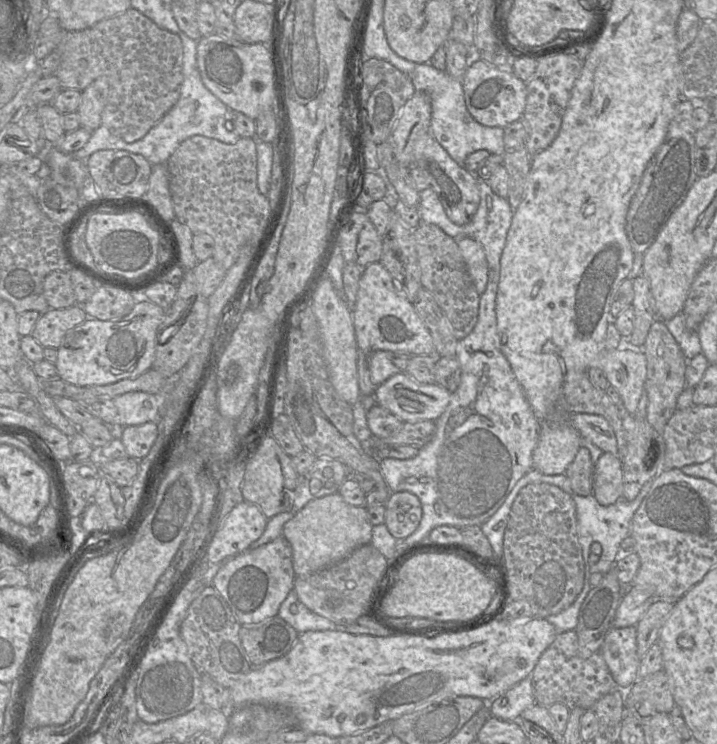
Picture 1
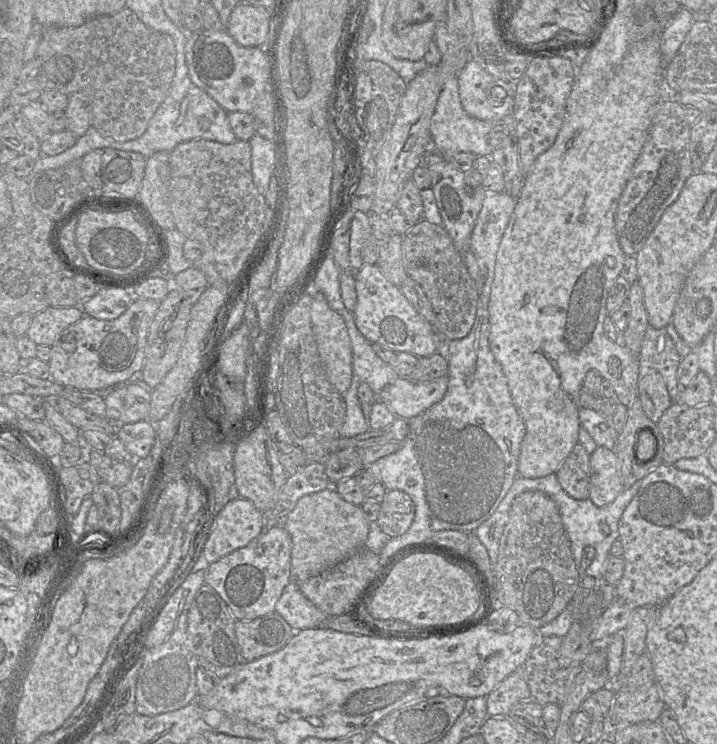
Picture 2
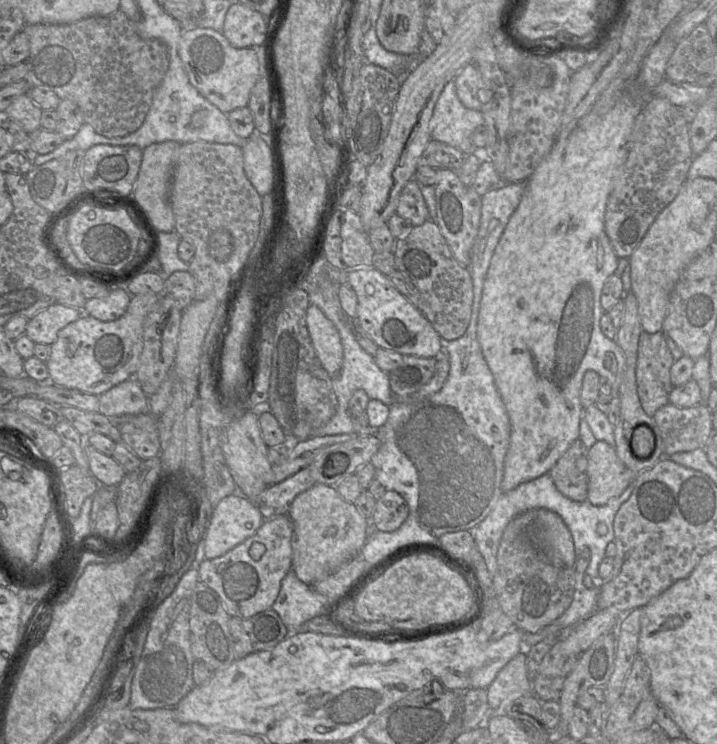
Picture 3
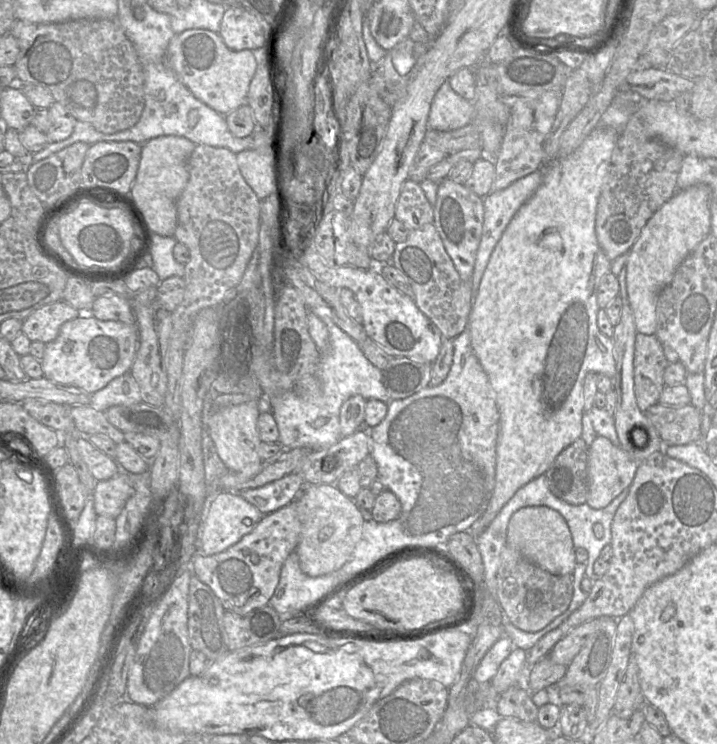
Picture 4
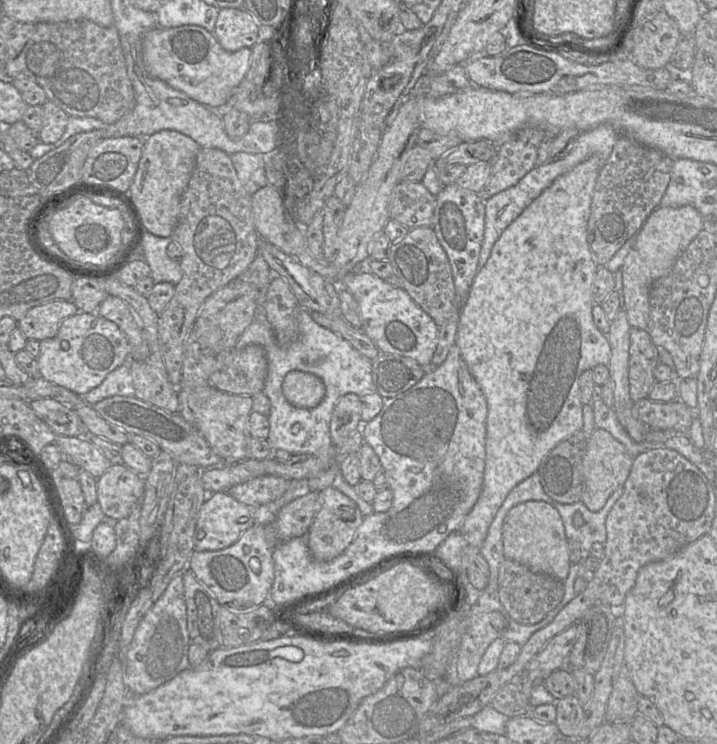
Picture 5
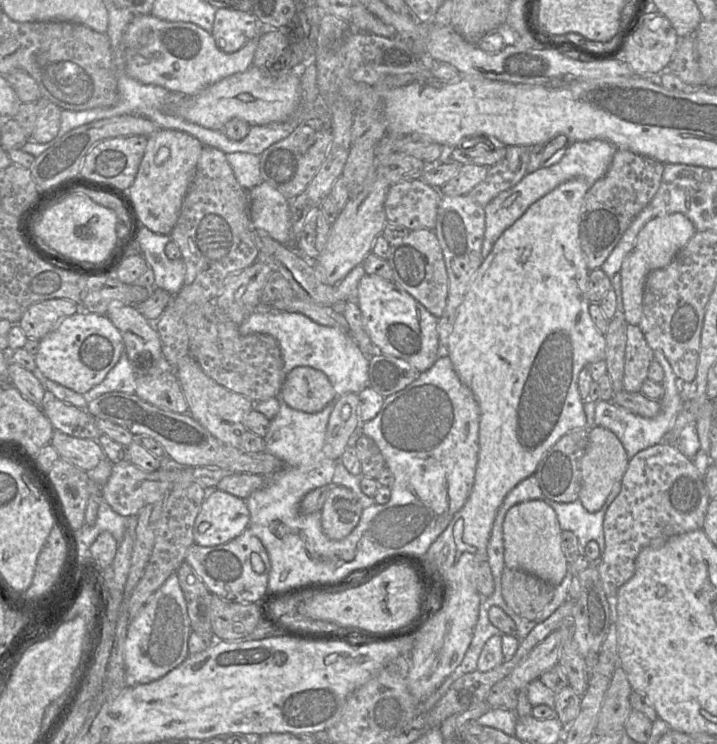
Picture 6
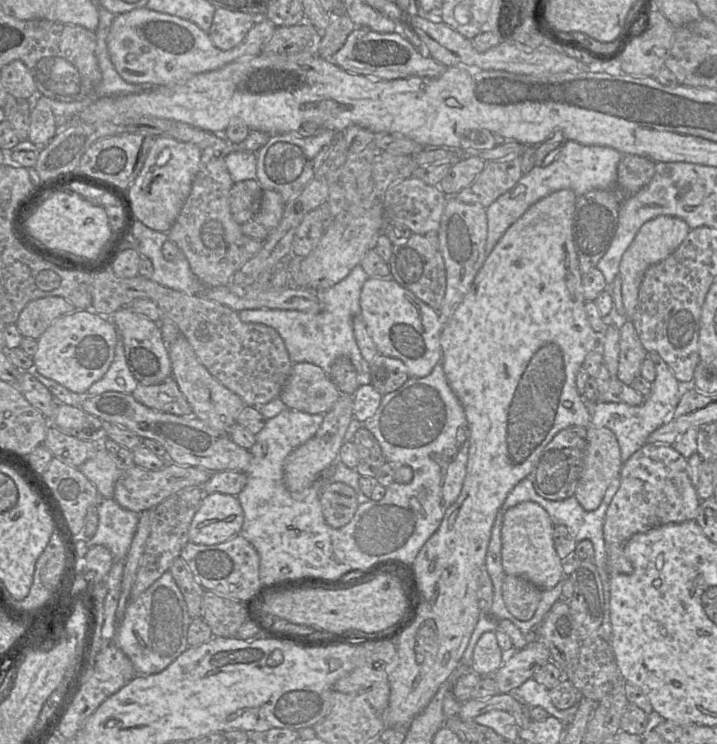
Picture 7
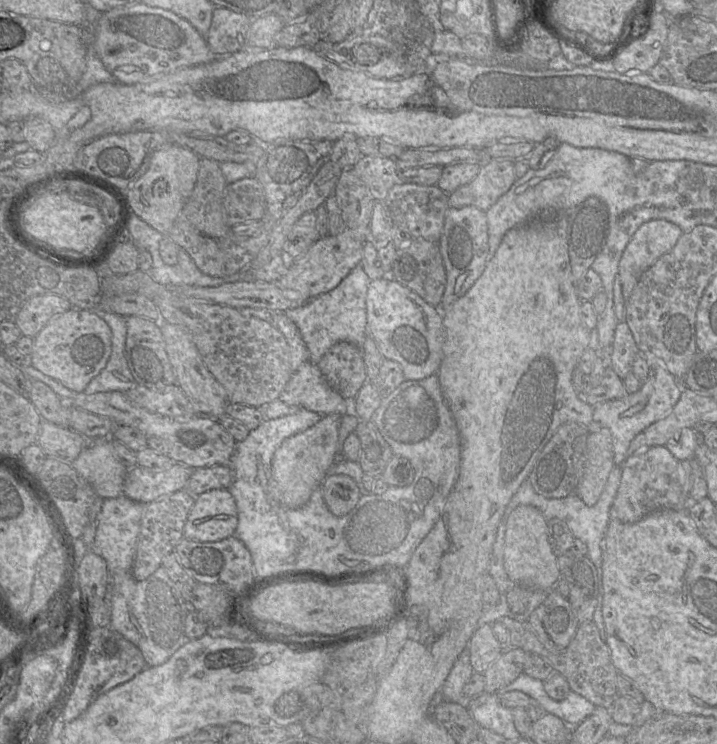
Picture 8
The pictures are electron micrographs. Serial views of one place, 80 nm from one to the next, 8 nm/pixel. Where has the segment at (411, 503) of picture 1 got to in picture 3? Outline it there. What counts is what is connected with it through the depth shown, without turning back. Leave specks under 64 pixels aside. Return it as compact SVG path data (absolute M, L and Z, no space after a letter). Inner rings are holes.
M387 490L376 501L371 520L379 531L393 532L404 523L408 515L409 506L406 500L398 492Z

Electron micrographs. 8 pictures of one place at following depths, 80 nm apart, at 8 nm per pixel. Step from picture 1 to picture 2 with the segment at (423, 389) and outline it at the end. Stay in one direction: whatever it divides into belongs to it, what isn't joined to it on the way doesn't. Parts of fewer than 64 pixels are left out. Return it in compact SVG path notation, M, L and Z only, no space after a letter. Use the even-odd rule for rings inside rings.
M448 376L426 383L413 383L397 377L387 384L377 399L399 418L409 420L440 402L448 385Z

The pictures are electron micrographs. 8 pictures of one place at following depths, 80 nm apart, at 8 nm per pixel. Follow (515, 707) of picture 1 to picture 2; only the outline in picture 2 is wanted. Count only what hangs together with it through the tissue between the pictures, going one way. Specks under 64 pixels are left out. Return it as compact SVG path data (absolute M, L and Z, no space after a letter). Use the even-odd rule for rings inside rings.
M524 665L509 674L486 698L489 717L508 716L515 703L531 699Z

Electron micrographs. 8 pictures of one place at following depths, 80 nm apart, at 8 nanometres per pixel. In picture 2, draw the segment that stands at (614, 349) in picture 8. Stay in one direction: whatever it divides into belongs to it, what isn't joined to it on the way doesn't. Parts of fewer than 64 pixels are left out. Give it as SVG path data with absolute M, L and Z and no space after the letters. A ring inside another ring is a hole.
M649 326L639 354L638 397L645 414L656 424L668 408L678 403L679 392L682 388L678 382L677 370L681 360L667 330Z

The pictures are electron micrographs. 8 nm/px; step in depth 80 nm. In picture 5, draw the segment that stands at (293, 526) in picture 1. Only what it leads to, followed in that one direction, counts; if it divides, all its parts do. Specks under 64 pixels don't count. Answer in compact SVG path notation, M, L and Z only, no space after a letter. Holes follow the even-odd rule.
M333 486L323 489L319 494L321 494L321 509L309 527L307 544L316 561L328 562L341 555L351 544L364 516L354 501Z

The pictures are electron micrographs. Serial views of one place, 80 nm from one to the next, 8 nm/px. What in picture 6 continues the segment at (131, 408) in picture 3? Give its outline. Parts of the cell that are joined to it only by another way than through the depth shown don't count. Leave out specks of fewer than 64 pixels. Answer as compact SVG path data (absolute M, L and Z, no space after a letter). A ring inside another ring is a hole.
M124 351L104 380L83 394L83 396L88 403L107 392L118 391L134 394L136 390L135 378L132 366Z

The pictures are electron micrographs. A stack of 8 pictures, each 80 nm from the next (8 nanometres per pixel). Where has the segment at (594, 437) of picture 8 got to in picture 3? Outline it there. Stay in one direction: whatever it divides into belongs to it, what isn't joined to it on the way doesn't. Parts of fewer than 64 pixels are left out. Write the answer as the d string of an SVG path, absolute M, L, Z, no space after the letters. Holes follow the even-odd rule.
M596 441L588 449L588 497L594 506L602 506L620 496L636 475L618 458L615 448Z

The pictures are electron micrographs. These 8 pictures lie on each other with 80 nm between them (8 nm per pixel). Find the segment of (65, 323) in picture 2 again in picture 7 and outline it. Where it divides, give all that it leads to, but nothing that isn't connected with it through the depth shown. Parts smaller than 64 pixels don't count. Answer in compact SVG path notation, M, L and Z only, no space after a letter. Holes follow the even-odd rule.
M63 297L39 298L22 309L15 325L23 338L37 340L57 318L73 311L75 307Z

